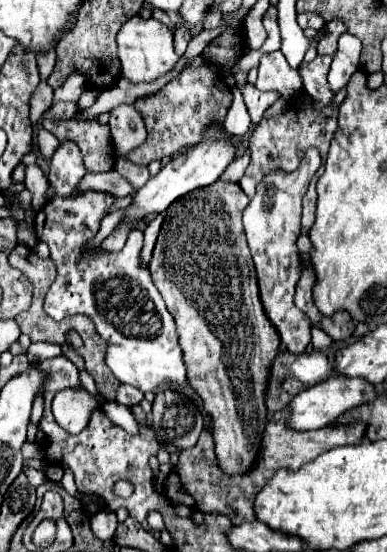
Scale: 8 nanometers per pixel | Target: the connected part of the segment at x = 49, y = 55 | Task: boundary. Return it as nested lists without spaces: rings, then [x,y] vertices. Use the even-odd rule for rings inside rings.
[[[52,43],[52,49],[44,51],[44,53],[38,53],[38,69],[40,69],[40,77],[46,81],[48,75],[52,73],[54,69],[54,63],[56,63],[56,51],[54,51],[56,43]]]

